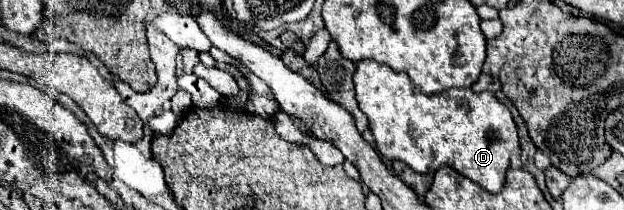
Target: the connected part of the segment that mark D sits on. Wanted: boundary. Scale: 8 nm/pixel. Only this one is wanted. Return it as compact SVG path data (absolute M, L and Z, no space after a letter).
M374 60L358 62L352 80L356 88L356 100L362 112L368 116L368 126L374 134L376 148L384 158L400 160L420 174L432 174L440 166L450 166L492 194L502 190L506 170L510 168L510 156L520 154L520 146L512 114L502 102L498 102L494 94L490 92L476 94L470 88L446 90L438 94L422 94L410 82L406 72L394 72L392 68L378 64Z

